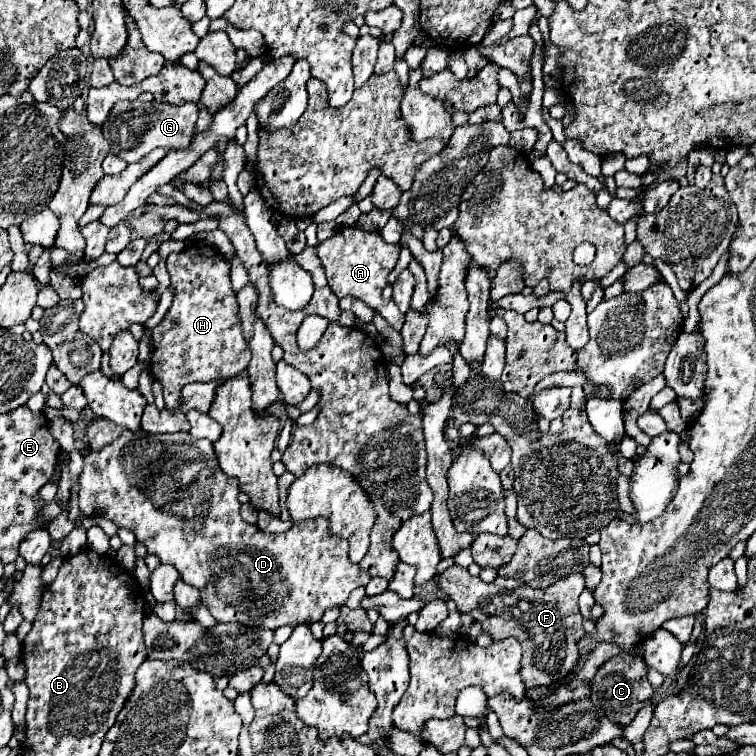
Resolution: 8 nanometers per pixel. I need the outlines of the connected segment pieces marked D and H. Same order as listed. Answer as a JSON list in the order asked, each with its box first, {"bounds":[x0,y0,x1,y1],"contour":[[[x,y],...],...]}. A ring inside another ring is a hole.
[{"bounds":[79,430,369,630],"contour":[[[125,430],[121,438],[99,452],[85,458],[79,476],[79,508],[85,516],[105,516],[119,528],[127,528],[137,536],[149,554],[155,554],[161,564],[171,564],[179,570],[181,580],[201,592],[203,606],[217,622],[245,624],[251,628],[277,630],[279,626],[313,624],[323,618],[327,608],[343,606],[349,594],[369,582],[369,574],[353,564],[347,556],[349,542],[339,536],[329,536],[325,518],[293,522],[283,534],[263,534],[257,526],[247,524],[239,516],[237,480],[225,476],[217,468],[213,444],[209,440],[193,440],[187,432],[177,434],[147,434]]]},{"bounds":[151,242,251,410],"contour":[[[191,242],[187,250],[173,252],[167,256],[167,268],[171,276],[171,290],[175,292],[173,304],[165,318],[153,328],[153,356],[151,372],[163,384],[165,406],[173,410],[179,404],[179,390],[189,382],[209,382],[227,380],[247,368],[251,360],[251,350],[241,334],[241,320],[237,312],[237,298],[229,282],[229,266],[219,252],[201,242]]]}]

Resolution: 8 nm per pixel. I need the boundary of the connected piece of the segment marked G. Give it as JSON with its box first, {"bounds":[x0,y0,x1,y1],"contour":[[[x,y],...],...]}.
{"bounds":[103,100,199,162],"contour":[[[139,100],[121,102],[113,106],[113,112],[109,114],[107,124],[103,126],[103,136],[105,140],[109,140],[111,154],[119,156],[125,162],[137,162],[153,148],[171,148],[171,150],[189,148],[195,134],[197,116],[199,116],[197,104],[175,106],[169,102],[155,100],[149,104],[143,104]]]}

